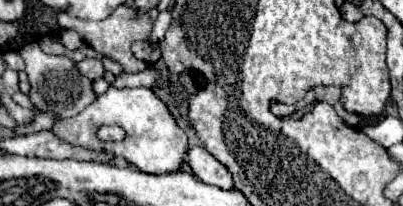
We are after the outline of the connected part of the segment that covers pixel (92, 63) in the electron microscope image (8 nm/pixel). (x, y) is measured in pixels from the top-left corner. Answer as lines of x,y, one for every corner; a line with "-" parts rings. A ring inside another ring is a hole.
85,58
81,62
77,62
77,68
81,70
81,74
85,74
89,80
99,80
103,78
103,64
97,60
97,58

